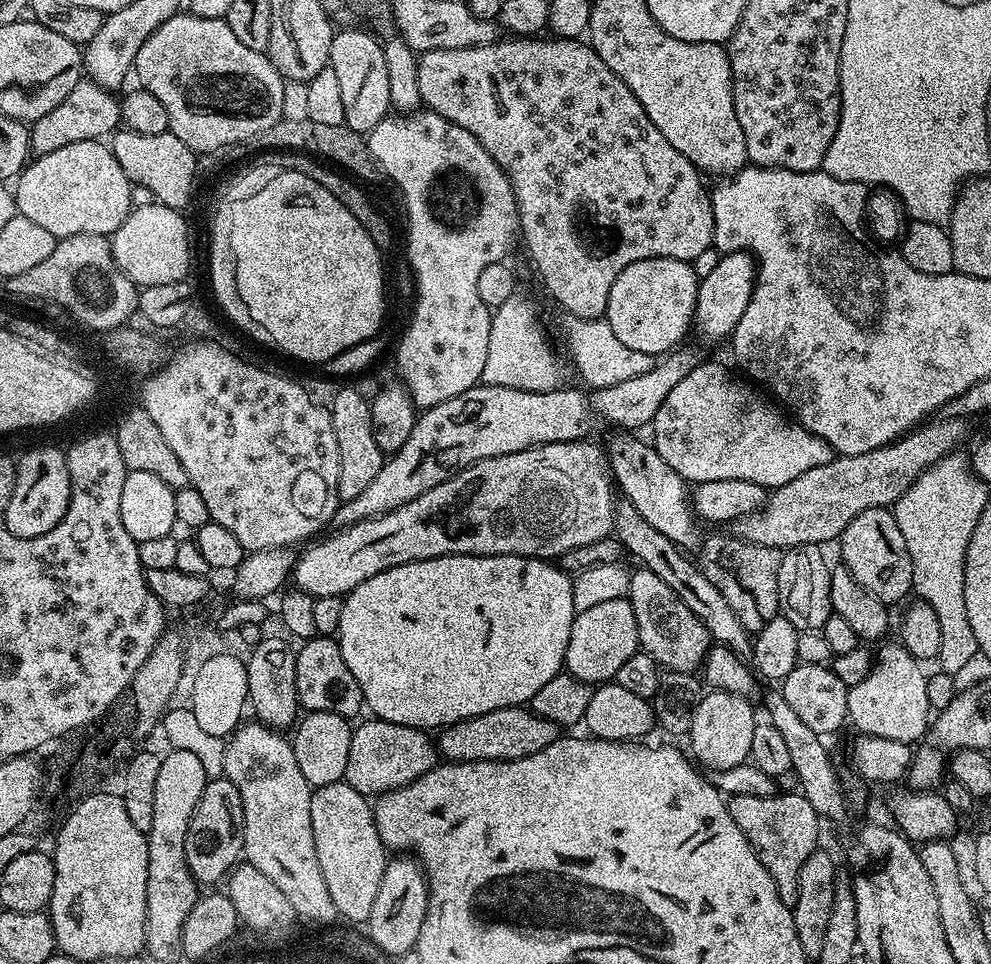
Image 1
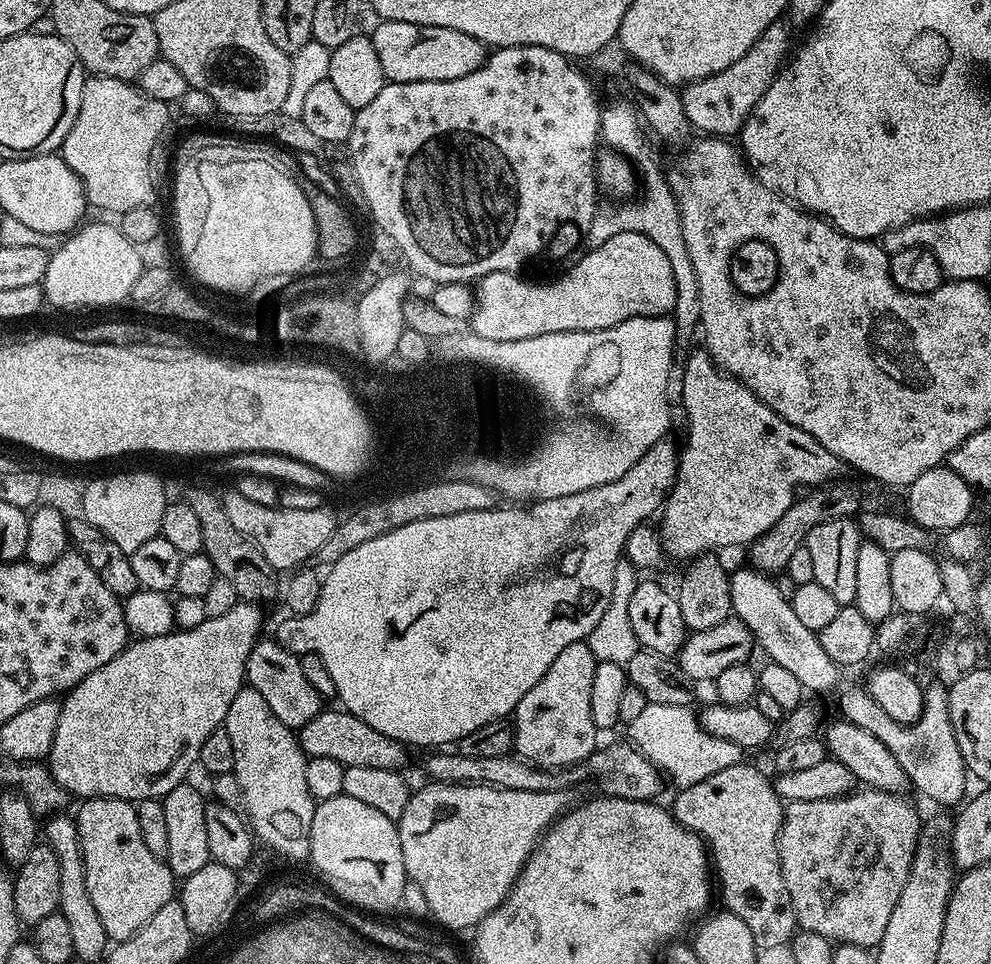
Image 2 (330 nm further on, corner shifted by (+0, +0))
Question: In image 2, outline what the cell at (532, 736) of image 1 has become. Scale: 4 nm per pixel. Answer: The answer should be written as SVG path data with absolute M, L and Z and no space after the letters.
M322 710L306 726L298 730L300 748L308 758L334 758L334 762L350 766L378 766L378 770L400 772L408 760L409 749L386 734L378 734L374 726L366 726L362 718L343 710L328 712Z

